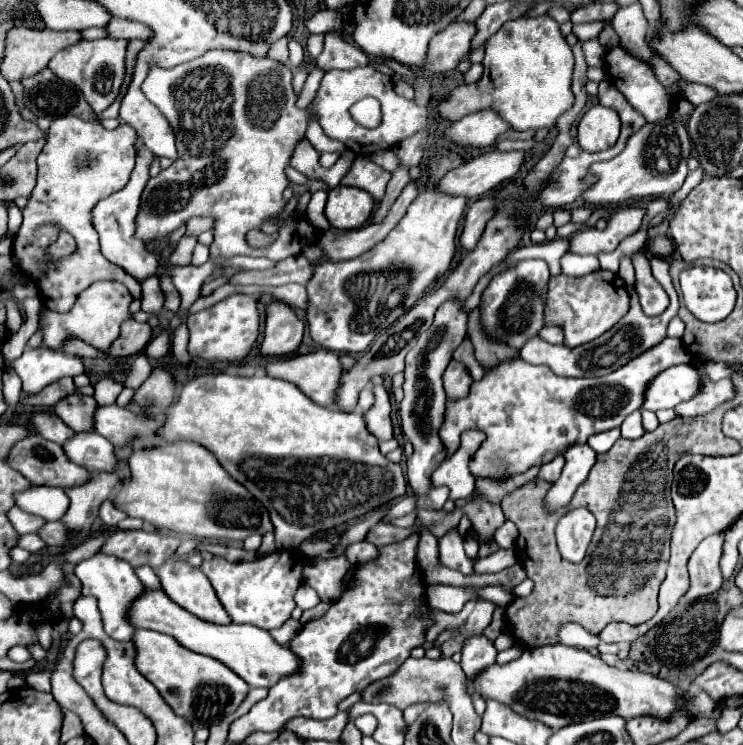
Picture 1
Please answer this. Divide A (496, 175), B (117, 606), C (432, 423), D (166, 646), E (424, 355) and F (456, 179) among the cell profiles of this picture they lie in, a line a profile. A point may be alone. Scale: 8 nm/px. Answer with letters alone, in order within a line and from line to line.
A F
B
C E
D

